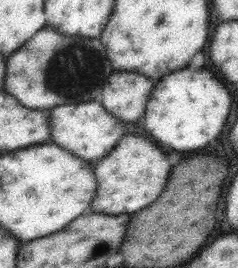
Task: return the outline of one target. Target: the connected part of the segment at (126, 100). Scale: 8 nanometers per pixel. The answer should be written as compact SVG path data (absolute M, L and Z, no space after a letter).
M113 71L101 91L101 104L120 122L142 120L155 81L141 72Z

